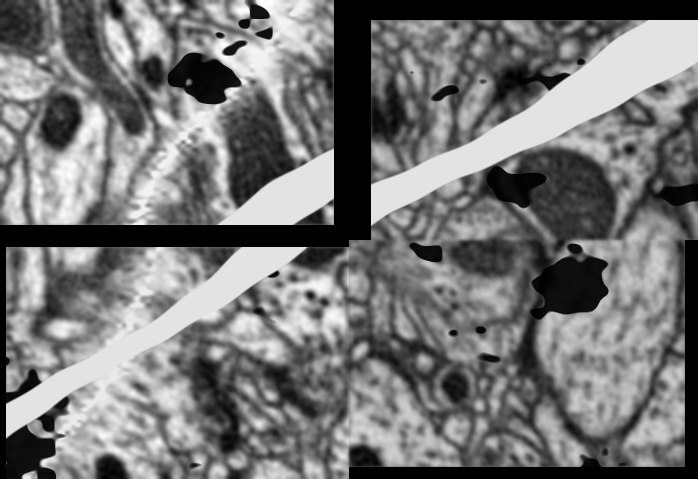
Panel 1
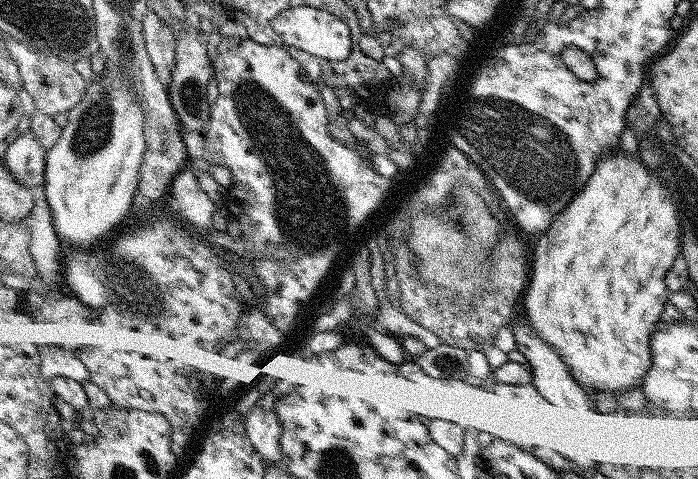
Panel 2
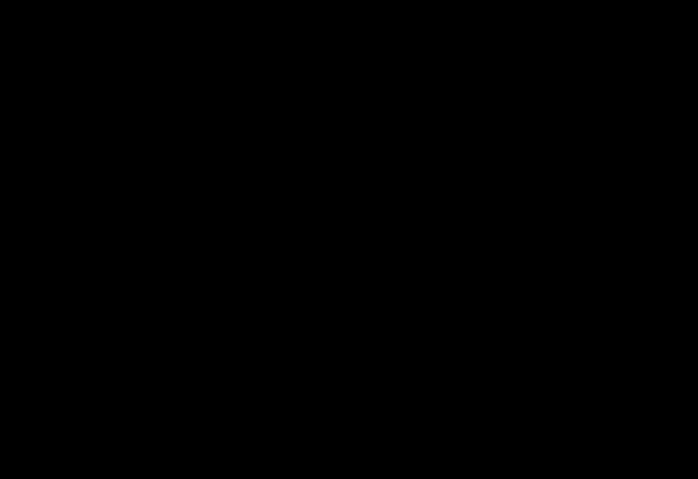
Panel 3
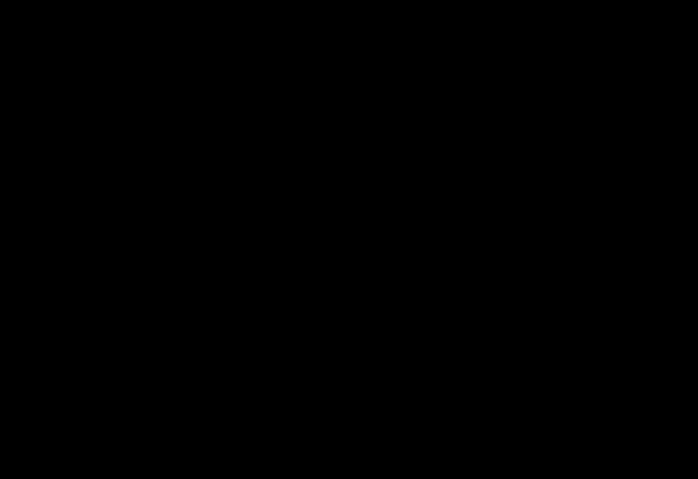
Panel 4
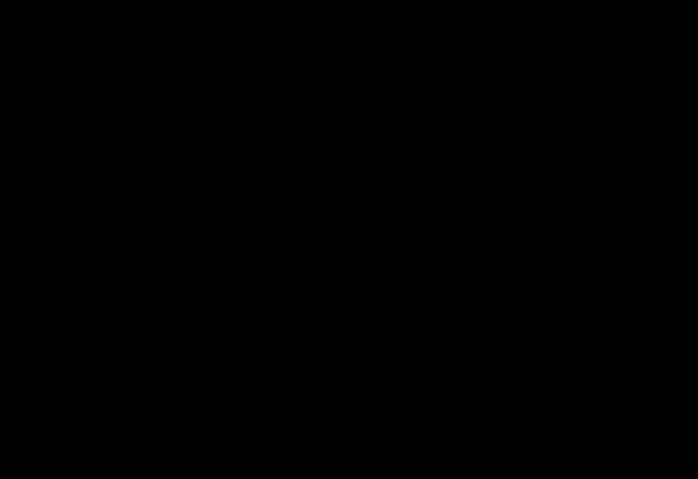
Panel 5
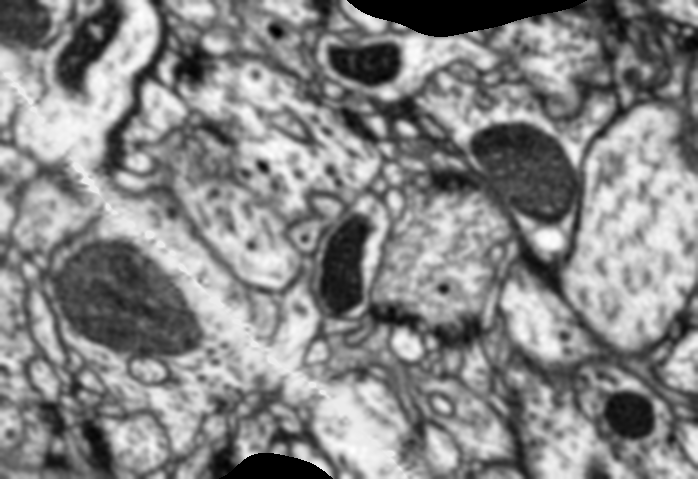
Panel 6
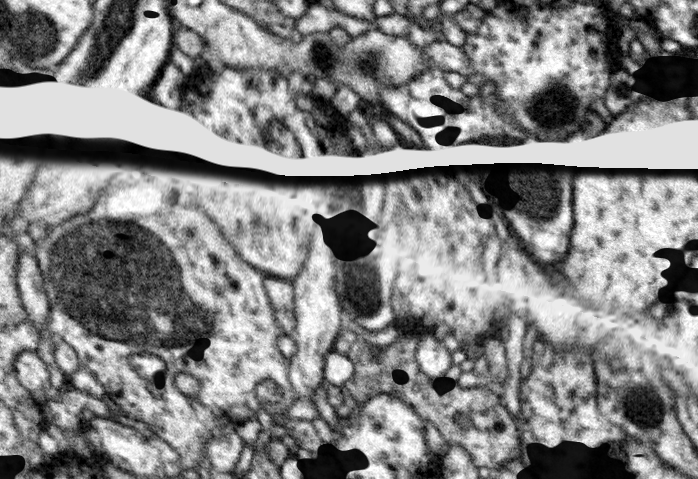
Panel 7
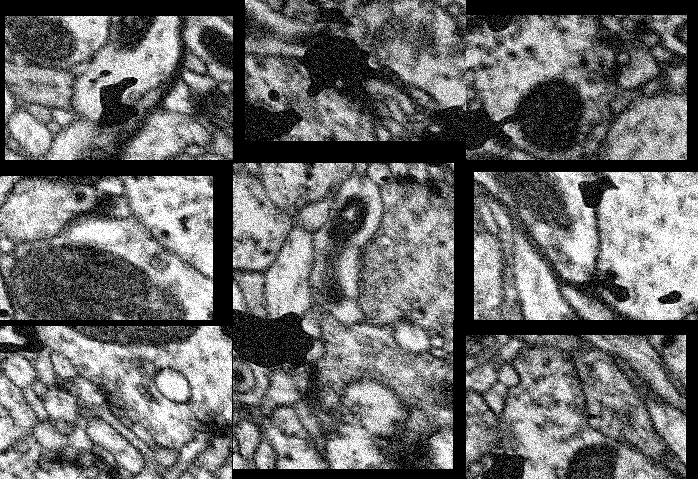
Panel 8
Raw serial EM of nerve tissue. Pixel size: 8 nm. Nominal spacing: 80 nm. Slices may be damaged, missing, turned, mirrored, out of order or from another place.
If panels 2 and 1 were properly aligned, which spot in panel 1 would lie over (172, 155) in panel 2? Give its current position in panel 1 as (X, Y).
(139, 129)

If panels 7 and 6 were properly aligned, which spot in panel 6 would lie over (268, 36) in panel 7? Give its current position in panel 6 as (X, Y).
(272, 40)

